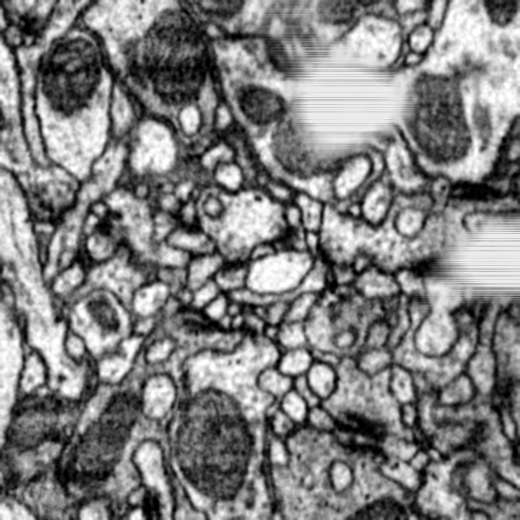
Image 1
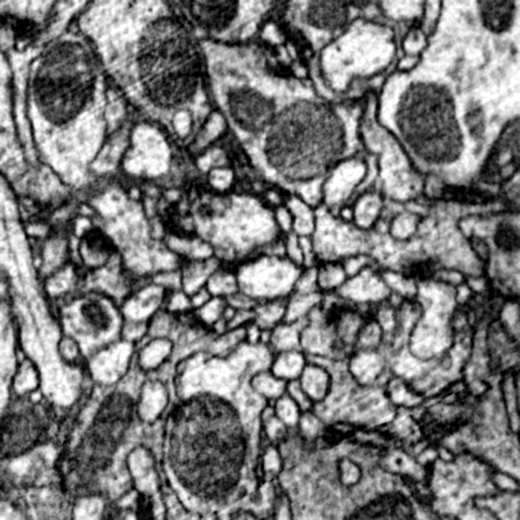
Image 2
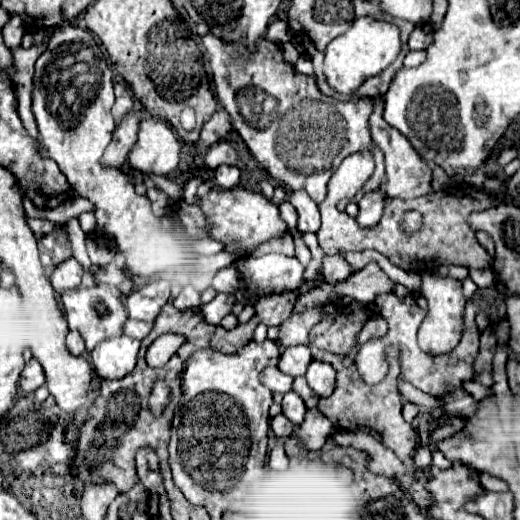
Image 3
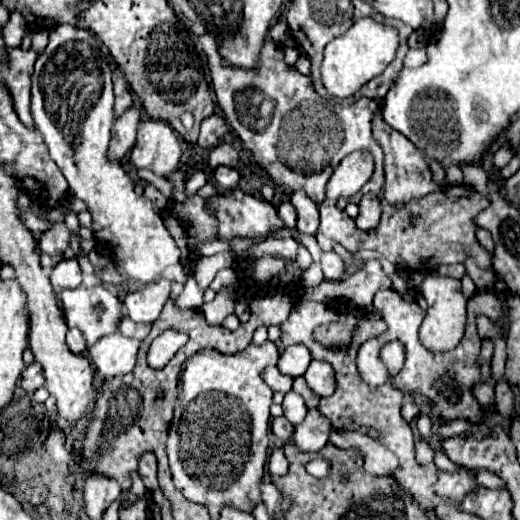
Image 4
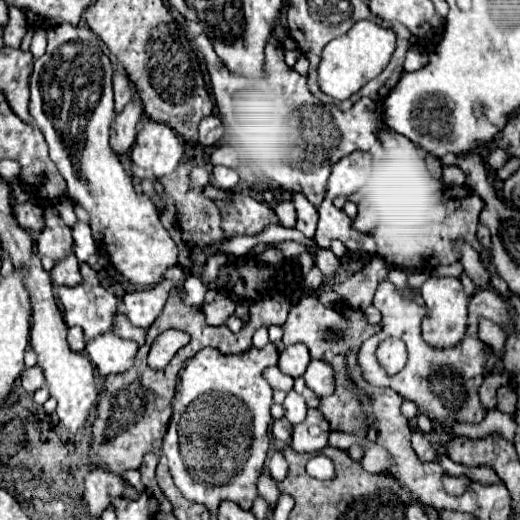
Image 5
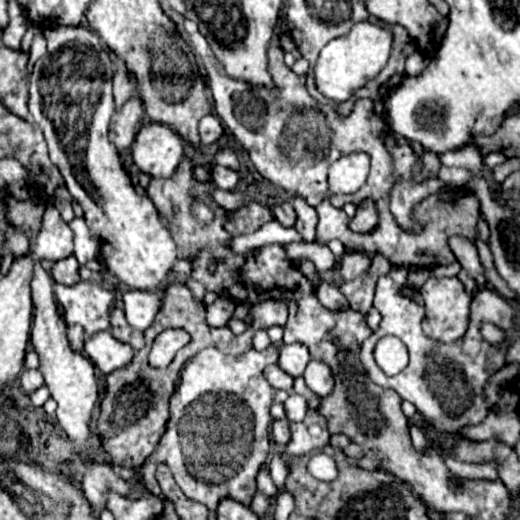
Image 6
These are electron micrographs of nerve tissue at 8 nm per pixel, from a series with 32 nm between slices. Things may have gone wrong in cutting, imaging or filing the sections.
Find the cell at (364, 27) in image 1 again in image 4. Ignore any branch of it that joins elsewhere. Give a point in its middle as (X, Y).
(361, 55)

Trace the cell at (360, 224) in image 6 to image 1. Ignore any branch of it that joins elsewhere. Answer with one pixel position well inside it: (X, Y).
(376, 203)

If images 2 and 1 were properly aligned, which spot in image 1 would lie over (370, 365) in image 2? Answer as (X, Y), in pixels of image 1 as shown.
(377, 361)

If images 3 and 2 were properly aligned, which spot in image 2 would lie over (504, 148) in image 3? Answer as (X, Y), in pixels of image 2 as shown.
(497, 152)

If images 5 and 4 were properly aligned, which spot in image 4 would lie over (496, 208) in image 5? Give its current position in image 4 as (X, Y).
(496, 208)

